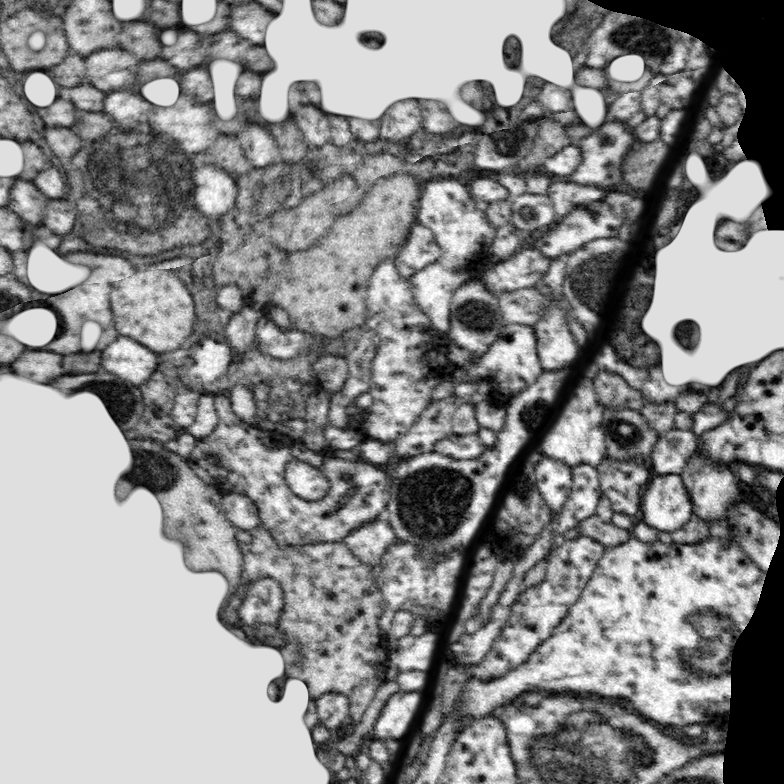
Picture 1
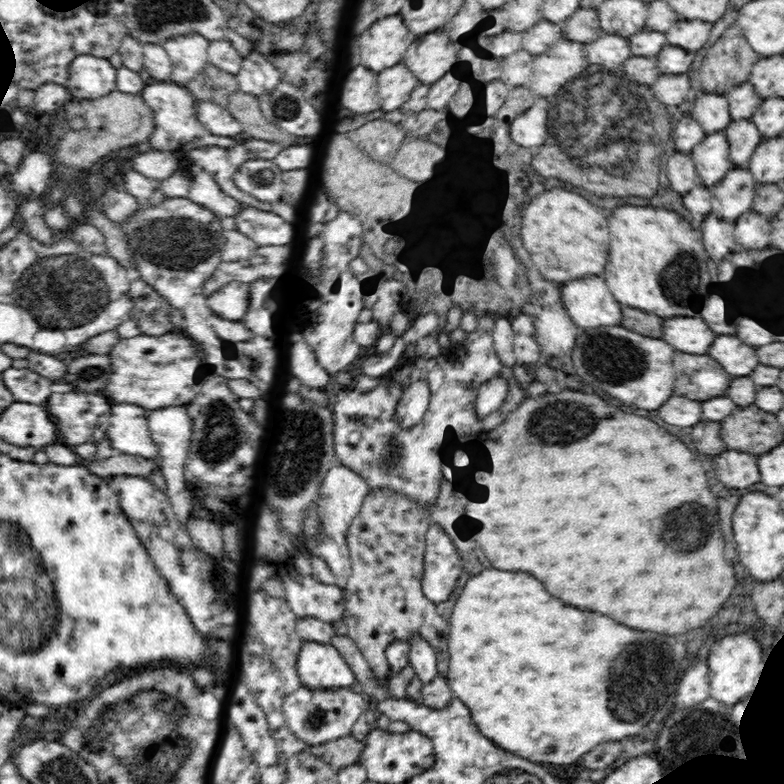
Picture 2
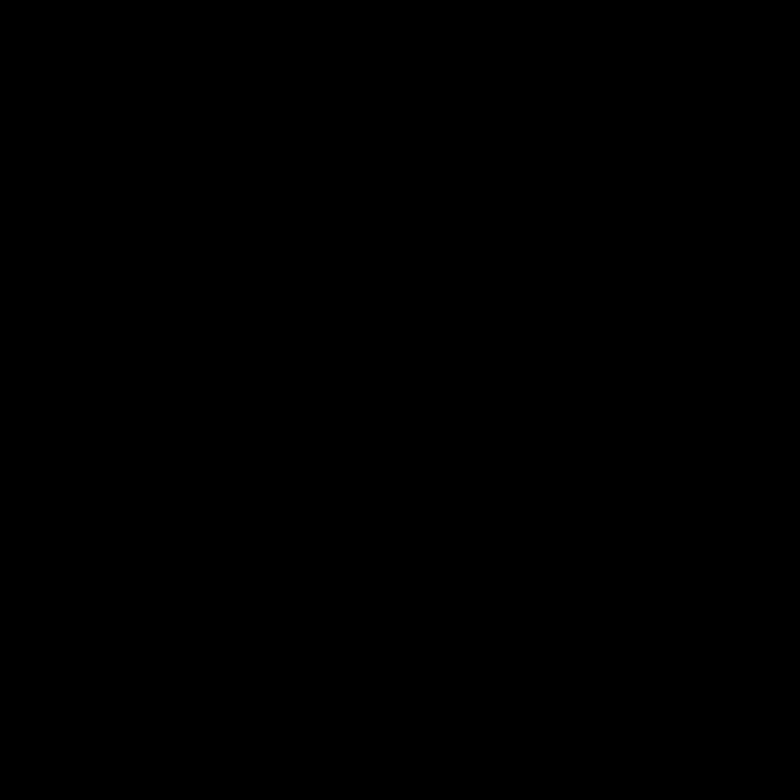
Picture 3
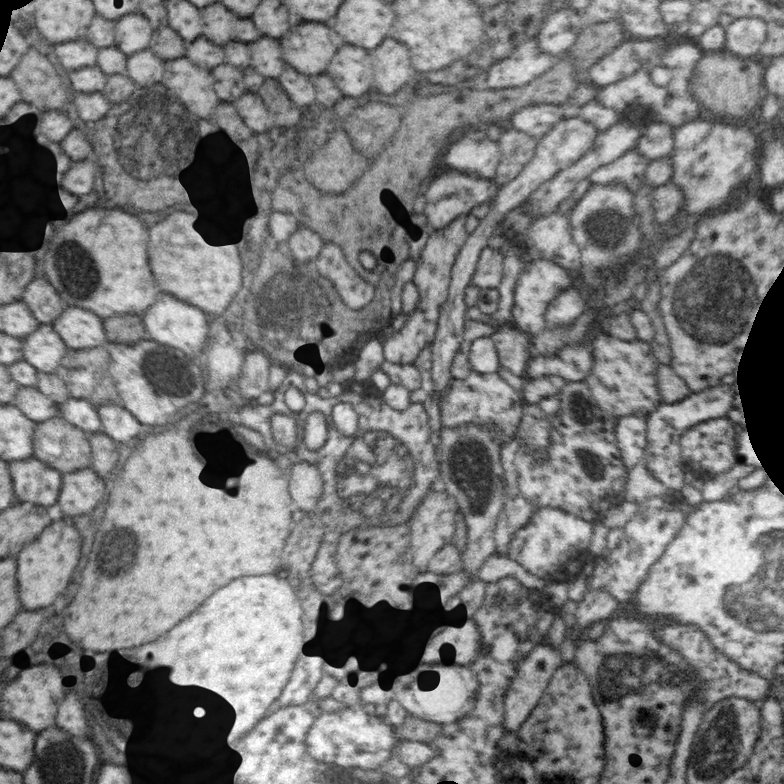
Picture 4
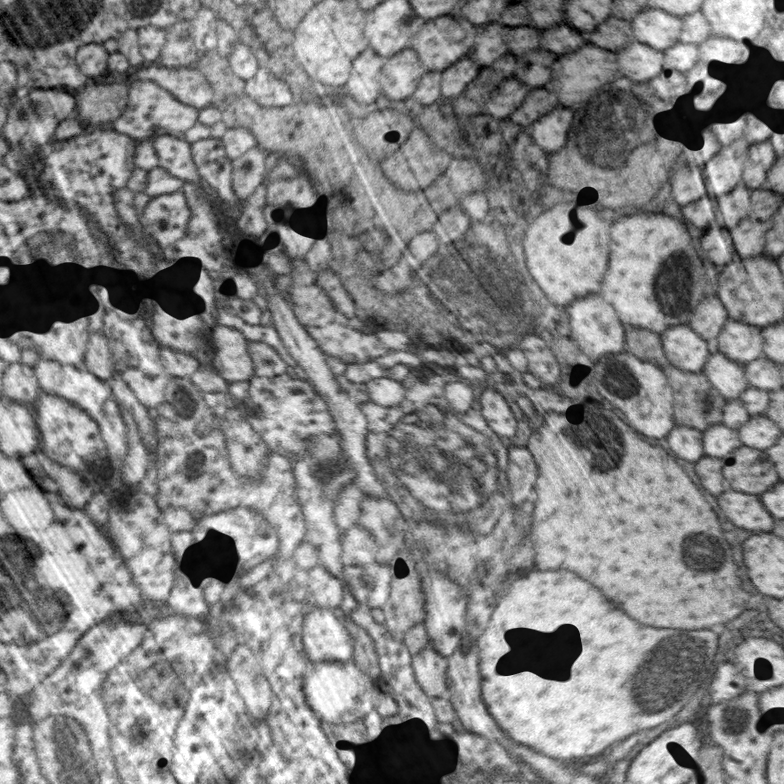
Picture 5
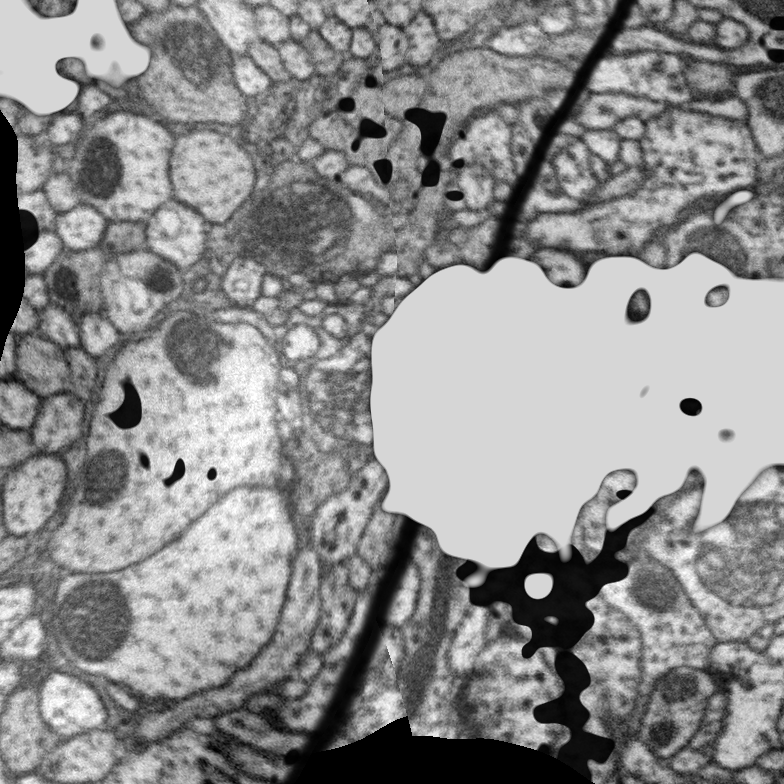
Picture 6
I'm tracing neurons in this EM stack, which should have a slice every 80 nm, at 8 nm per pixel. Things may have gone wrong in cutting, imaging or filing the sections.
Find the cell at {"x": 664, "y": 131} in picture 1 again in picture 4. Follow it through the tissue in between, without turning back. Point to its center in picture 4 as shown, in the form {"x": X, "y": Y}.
{"x": 743, "y": 37}

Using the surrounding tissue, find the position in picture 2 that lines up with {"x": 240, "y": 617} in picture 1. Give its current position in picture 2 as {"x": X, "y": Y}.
{"x": 471, "y": 570}

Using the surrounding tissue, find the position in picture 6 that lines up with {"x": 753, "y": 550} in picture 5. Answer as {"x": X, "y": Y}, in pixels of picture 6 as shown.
{"x": 57, "y": 475}

